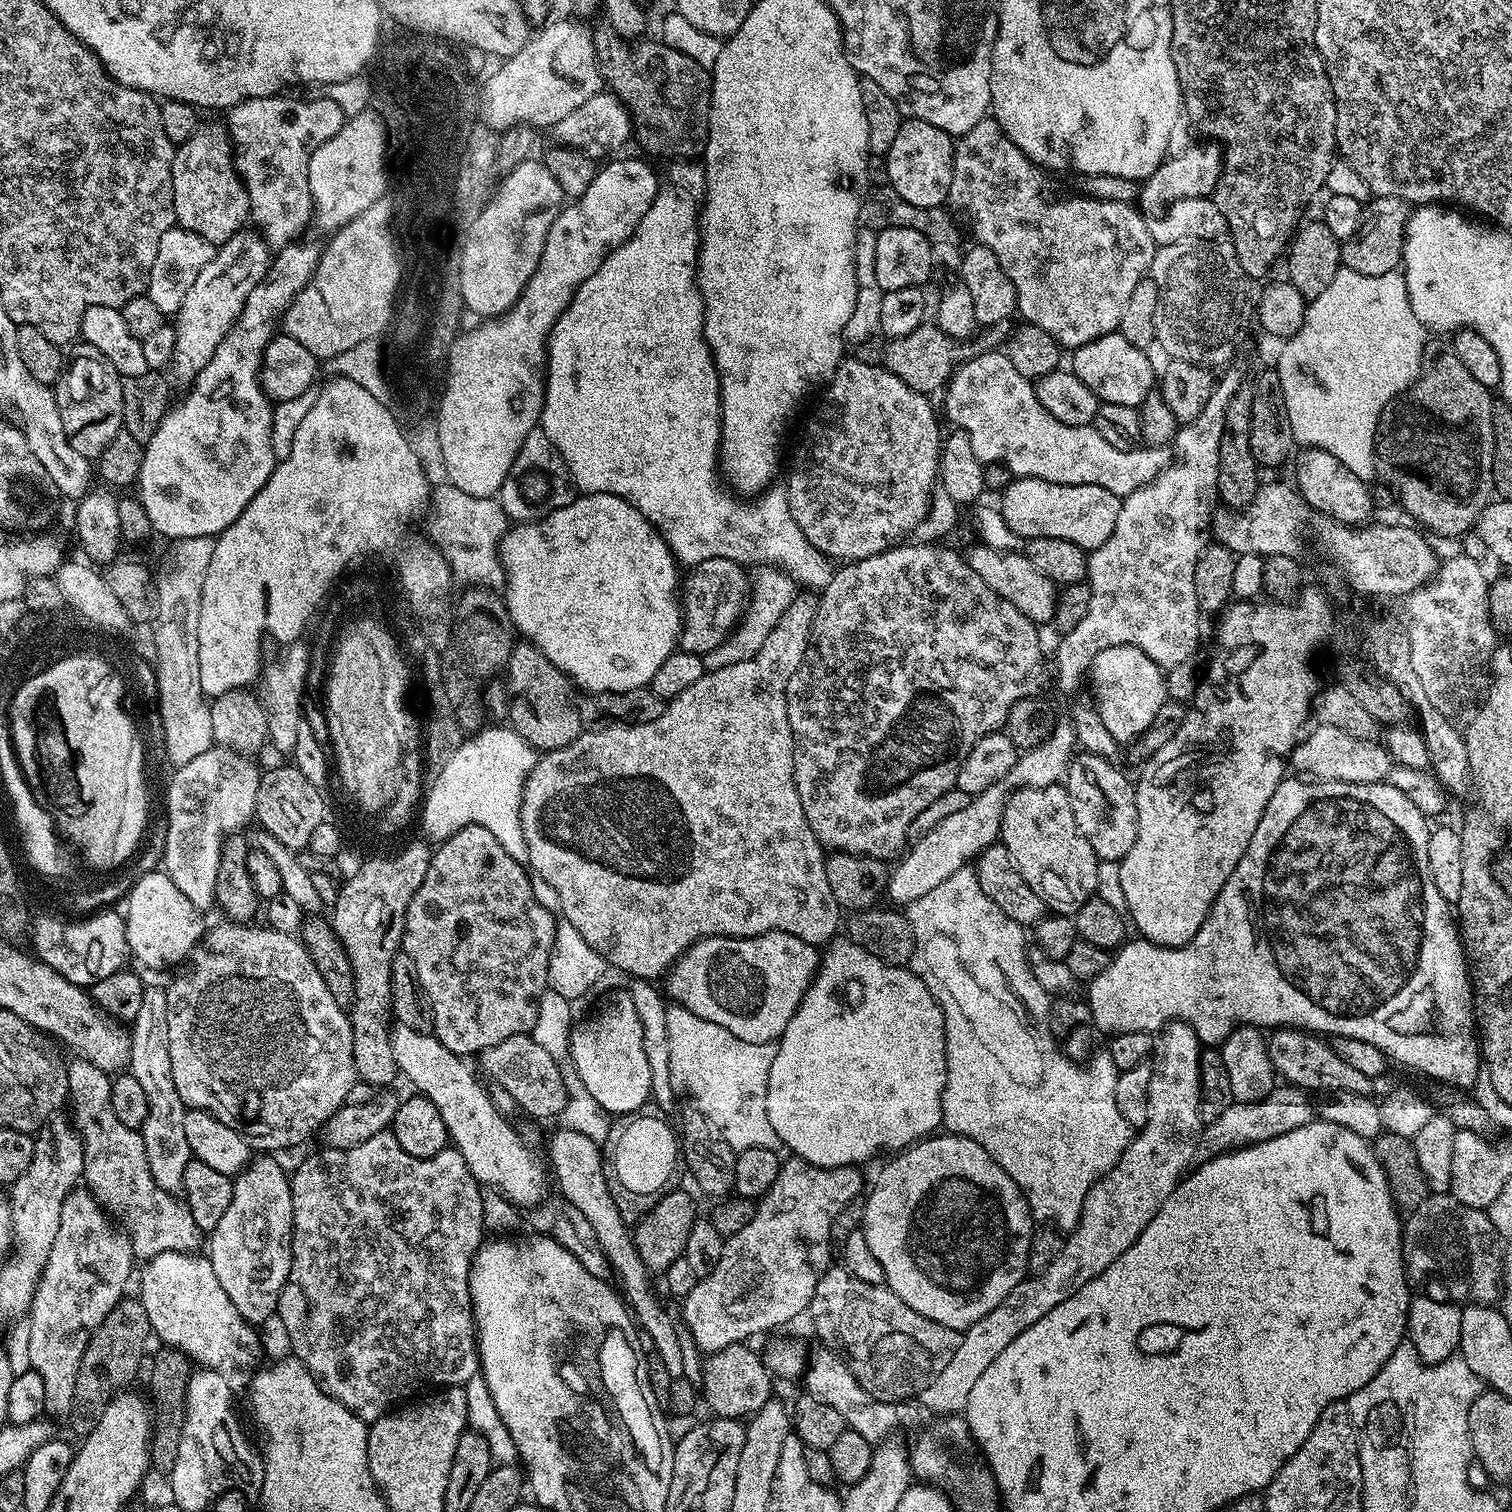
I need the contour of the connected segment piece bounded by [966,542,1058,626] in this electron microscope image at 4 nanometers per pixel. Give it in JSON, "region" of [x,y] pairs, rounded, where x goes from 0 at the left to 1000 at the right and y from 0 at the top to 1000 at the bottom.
{"region":[[[646,358],[646,360],[639,365],[639,371],[642,377],[652,385],[661,394],[665,398],[668,398],[679,409],[681,409],[687,414],[695,413],[698,409],[698,395],[700,394],[700,387],[694,381],[689,380],[689,377],[684,377],[684,374],[681,372],[681,369],[674,365],[660,365],[653,360]]]}

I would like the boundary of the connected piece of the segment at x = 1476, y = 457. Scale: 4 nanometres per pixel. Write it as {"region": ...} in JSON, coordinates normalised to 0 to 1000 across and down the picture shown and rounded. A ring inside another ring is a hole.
{"region":[[[952,225],[942,227],[937,252],[913,274],[910,312],[912,317],[921,319],[927,335],[940,350],[966,354],[976,350],[976,343],[988,328],[987,260],[967,242],[960,227]]]}

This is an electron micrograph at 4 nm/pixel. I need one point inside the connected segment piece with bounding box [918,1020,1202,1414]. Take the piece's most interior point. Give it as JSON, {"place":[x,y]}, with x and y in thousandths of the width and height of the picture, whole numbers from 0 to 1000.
{"place":[741,797]}

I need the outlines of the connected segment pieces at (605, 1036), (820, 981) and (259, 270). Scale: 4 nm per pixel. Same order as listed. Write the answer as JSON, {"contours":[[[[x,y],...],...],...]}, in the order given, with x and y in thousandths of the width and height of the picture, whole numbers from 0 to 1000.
{"contours":[[[[417,655],[405,656],[402,662],[397,665],[397,669],[392,672],[392,675],[386,675],[378,681],[378,686],[376,687],[376,697],[378,708],[388,718],[388,724],[398,731],[398,734],[407,739],[413,739],[416,737],[421,737],[427,729],[429,729],[431,722],[430,721],[430,704],[427,700],[427,694],[425,694],[425,676],[422,676],[422,668],[419,668]]],[[[554,621],[547,625],[542,636],[542,642],[537,647],[525,673],[520,676],[520,681],[513,690],[512,705],[509,705],[509,713],[507,718],[507,737],[512,750],[515,750],[517,757],[522,759],[527,767],[532,767],[542,772],[562,772],[571,771],[573,767],[579,766],[581,762],[593,763],[596,761],[617,751],[622,745],[623,721],[626,718],[626,684],[624,671],[615,655],[608,649],[603,640],[587,638],[583,634],[578,634],[570,626],[564,624],[563,621]]],[[[169,152],[156,153],[144,163],[143,170],[135,177],[131,184],[128,184],[128,189],[126,189],[123,200],[120,200],[119,206],[115,209],[116,226],[112,243],[113,245],[116,245],[118,251],[122,253],[129,251],[136,239],[142,237],[147,224],[149,224],[149,221],[160,208],[163,197],[165,197],[165,192],[175,186],[178,174],[177,161]]]]}

